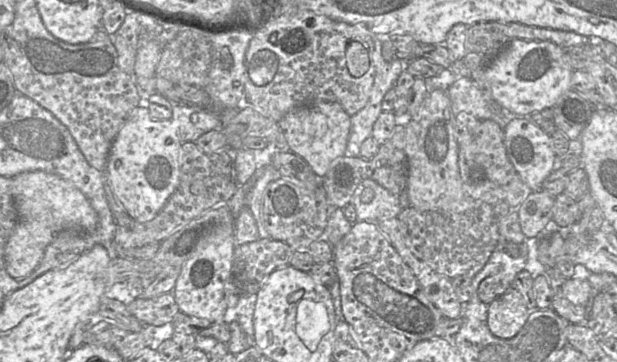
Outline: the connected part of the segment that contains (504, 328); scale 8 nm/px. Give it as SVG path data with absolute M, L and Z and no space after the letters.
M511 287L488 305L487 325L494 336L510 339L522 329L529 313L522 295Z

